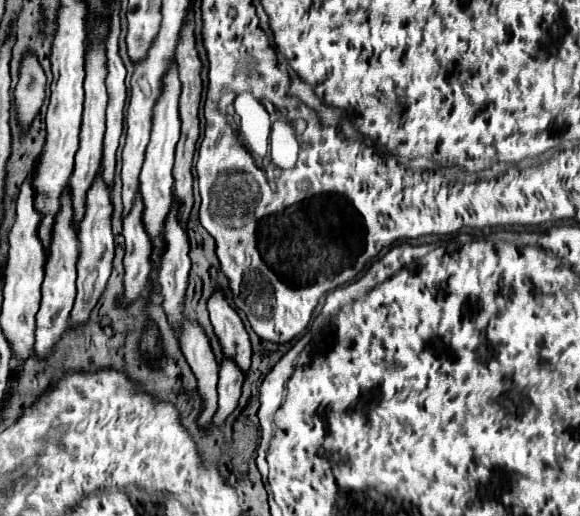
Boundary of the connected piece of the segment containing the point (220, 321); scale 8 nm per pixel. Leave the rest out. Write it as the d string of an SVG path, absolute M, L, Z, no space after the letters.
M221 288L213 290L213 294L207 302L207 310L211 316L211 324L215 328L215 334L219 336L219 342L223 346L223 354L233 358L245 374L251 364L249 334L247 334L239 314L229 306L225 292Z

